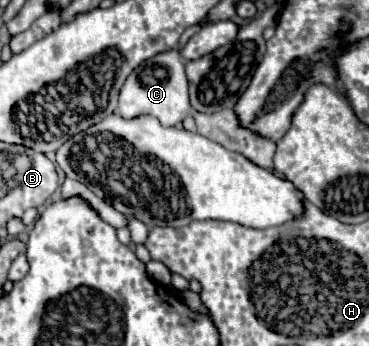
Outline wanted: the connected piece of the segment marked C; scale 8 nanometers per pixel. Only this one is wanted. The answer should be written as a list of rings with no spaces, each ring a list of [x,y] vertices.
[[[164,51],[144,61],[140,67],[132,71],[132,75],[126,79],[120,91],[118,115],[124,119],[150,115],[150,117],[156,117],[164,127],[176,127],[190,113],[192,113],[192,107],[188,101],[188,81],[184,73],[184,61],[178,51]]]

